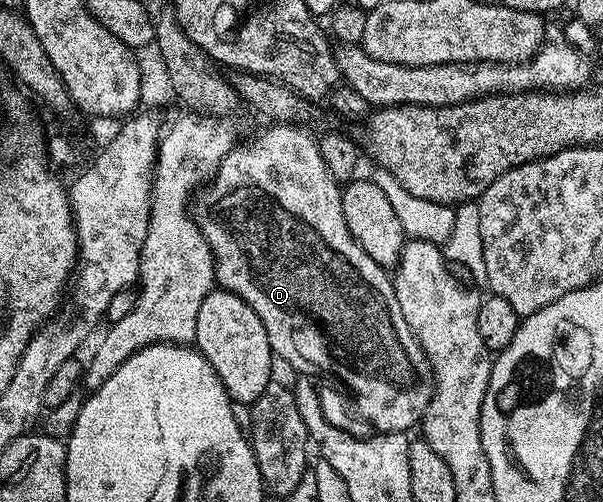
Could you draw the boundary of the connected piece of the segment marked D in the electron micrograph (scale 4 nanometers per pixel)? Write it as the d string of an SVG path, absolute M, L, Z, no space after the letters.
M274 122L266 126L270 128L256 133L247 144L235 143L234 149L223 158L208 183L197 189L192 200L192 215L195 224L202 232L202 237L206 239L214 255L214 278L217 287L236 294L241 300L248 302L248 306L252 306L252 310L256 310L256 318L260 318L260 322L264 322L264 330L268 334L271 353L281 363L283 360L284 363L291 364L298 371L298 374L305 374L310 378L331 376L331 381L337 382L349 393L357 415L371 429L377 430L379 433L409 433L410 427L413 424L415 427L426 415L428 406L434 397L436 385L434 372L430 369L430 359L426 357L426 351L420 346L420 342L414 336L408 322L404 322L400 302L396 302L396 290L391 273L376 262L372 262L372 258L368 258L365 250L352 238L352 234L348 230L348 222L344 222L342 188L339 181L333 180L328 174L328 170L324 166L324 158L320 158L315 133L310 133L308 129L301 128L300 125L301 123L298 122Z

